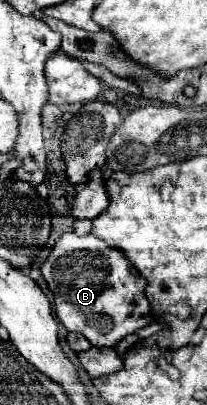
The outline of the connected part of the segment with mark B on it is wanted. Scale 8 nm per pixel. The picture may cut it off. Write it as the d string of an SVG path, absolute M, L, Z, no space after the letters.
M75 231L65 233L55 243L51 255L41 267L41 273L55 295L57 319L67 331L85 335L95 347L115 347L125 335L157 321L157 317L153 317L151 303L143 293L143 287L147 287L143 277L139 277L123 251L111 249L93 233L83 237Z

